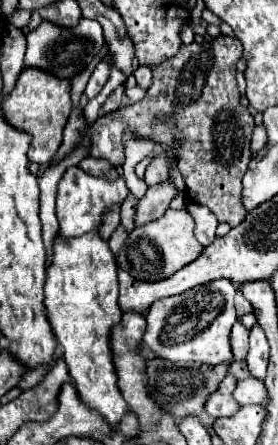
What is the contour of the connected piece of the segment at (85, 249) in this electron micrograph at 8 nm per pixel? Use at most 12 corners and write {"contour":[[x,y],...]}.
{"contour":[[99,229],[53,241],[45,313],[83,403],[117,425],[117,261]]}

